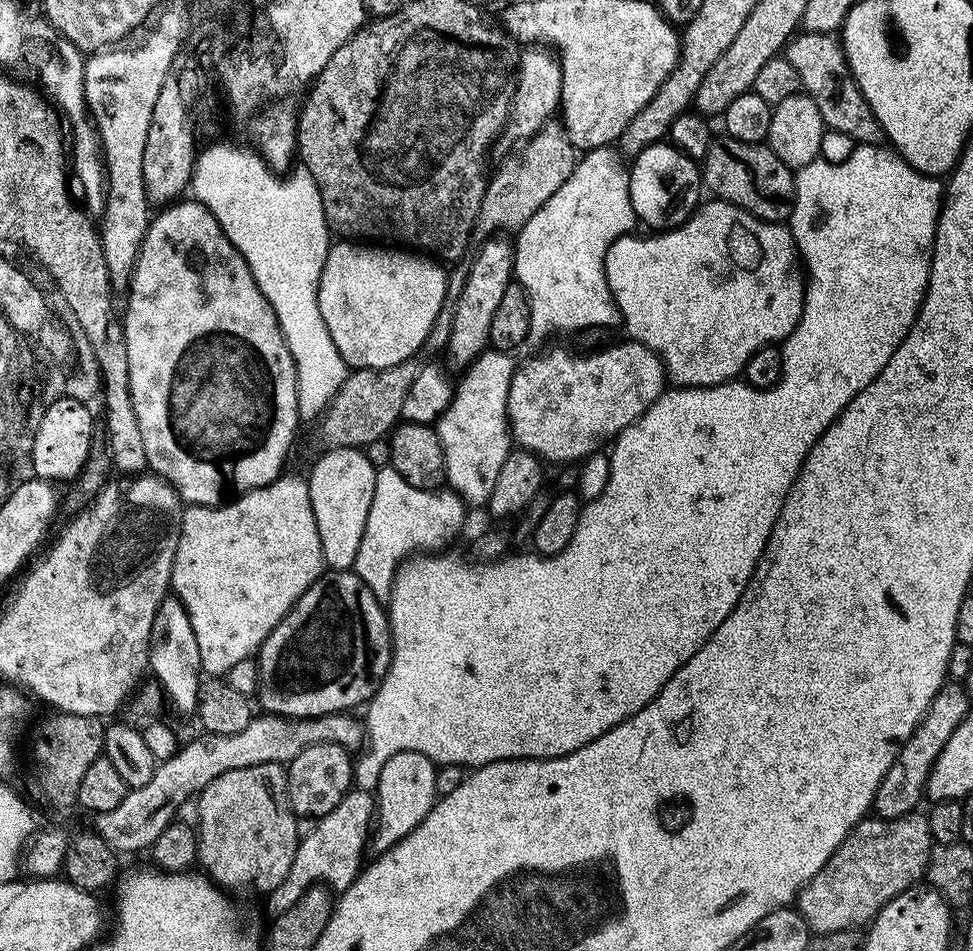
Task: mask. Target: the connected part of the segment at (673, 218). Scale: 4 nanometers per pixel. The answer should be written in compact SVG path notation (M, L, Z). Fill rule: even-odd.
M671 142L646 146L628 168L630 202L637 221L649 224L652 230L679 228L693 219L702 197L702 168L699 163Z

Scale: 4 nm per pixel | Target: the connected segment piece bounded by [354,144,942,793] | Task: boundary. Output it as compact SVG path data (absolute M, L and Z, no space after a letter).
M861 144L853 147L847 158L837 164L831 164L828 160L817 158L810 162L805 168L799 169L795 173L796 177L796 197L794 198L794 210L790 221L790 231L792 237L796 240L797 249L802 257L803 267L806 269L806 287L804 290L804 309L800 315L798 326L791 332L787 340L783 341L780 348L780 379L772 385L771 388L754 388L751 384L743 379L737 378L728 380L725 384L716 384L713 388L682 388L679 386L669 387L664 393L656 399L643 414L636 419L630 426L621 430L619 436L615 437L614 445L616 449L610 452L609 462L609 482L602 494L593 500L587 501L580 509L580 515L577 518L577 528L573 536L569 538L568 544L558 553L552 555L531 554L532 556L512 556L505 555L499 560L492 560L488 563L477 563L471 559L455 556L452 550L440 550L435 554L417 554L409 556L401 564L400 569L396 571L396 577L392 583L392 594L386 604L388 622L392 625L392 665L388 667L388 673L384 675L384 681L380 684L380 689L372 695L371 700L366 705L368 711L368 720L366 719L366 747L355 757L354 760L354 784L361 792L375 793L376 786L379 782L379 772L383 764L391 755L398 754L399 751L417 751L424 754L426 758L433 761L436 766L448 764L461 765L465 769L475 770L481 768L483 764L498 762L499 760L549 760L555 756L565 756L571 752L578 751L582 746L586 746L606 730L618 726L626 718L630 718L640 708L644 708L657 694L666 686L666 682L675 674L688 659L698 651L722 626L722 622L734 610L734 606L742 598L742 594L748 588L752 580L754 570L766 550L766 542L774 530L774 522L798 478L800 468L804 465L804 459L810 454L810 450L822 438L822 434L840 415L849 402L851 402L858 393L874 378L878 378L880 371L890 362L890 358L898 350L900 343L906 338L906 334L914 326L916 316L920 313L920 303L924 301L924 291L928 288L928 271L932 265L932 247L936 241L936 227L940 221L940 210L942 207L942 184L937 177L926 176L923 172L911 168L905 160L897 158L895 155L888 156L889 149L884 146L874 144Z

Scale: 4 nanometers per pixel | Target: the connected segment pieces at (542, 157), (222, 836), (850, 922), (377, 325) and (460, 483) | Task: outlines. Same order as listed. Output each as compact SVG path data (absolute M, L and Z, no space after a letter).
M556 120L546 122L525 141L518 152L508 157L485 185L477 203L478 218L474 229L479 239L487 239L504 227L517 231L538 212L540 206L568 180L578 161L575 146L566 135L563 125Z
M259 764L230 770L214 778L199 793L199 800L195 859L208 879L233 893L253 888L271 894L290 874L298 843L298 817L290 806L285 765Z
M923 811L893 820L869 815L848 831L848 837L837 846L822 870L800 889L798 911L816 934L867 925L898 894L925 879L933 843Z
M346 240L336 243L329 247L320 272L319 309L343 360L351 369L382 369L415 357L446 299L447 271L435 259L412 250L382 250Z
M493 348L481 352L467 367L465 371L467 373L453 391L451 403L436 422L439 440L443 446L447 485L459 493L461 500L469 507L482 508L487 505L490 492L494 490L495 479L498 478L503 463L512 451L511 428L508 424L508 398L514 366L510 364L510 360L509 355L497 352Z

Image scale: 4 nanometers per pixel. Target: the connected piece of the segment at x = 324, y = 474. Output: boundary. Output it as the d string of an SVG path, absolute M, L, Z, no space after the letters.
M342 447L323 451L324 454L315 462L310 474L307 475L308 489L310 490L311 508L318 522L322 522L322 539L327 553L340 551L340 561L334 564L337 571L347 571L355 565L358 552L358 543L362 540L362 531L365 529L366 515L373 501L374 482L377 469L359 448Z

